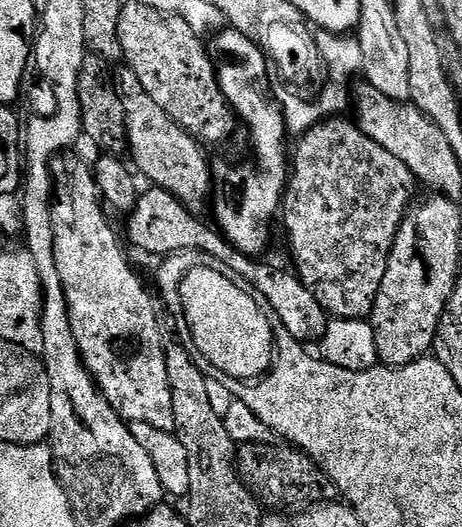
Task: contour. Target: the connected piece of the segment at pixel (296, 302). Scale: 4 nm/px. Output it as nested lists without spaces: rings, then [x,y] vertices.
[[[147,188],[140,193],[139,203],[135,205],[135,211],[126,219],[127,238],[135,246],[148,250],[151,254],[166,256],[178,254],[175,246],[182,250],[200,250],[233,268],[237,276],[249,280],[251,289],[262,301],[266,302],[268,310],[277,312],[281,316],[281,324],[289,328],[289,336],[293,336],[301,343],[318,343],[326,334],[329,315],[321,308],[317,296],[305,288],[305,284],[299,279],[298,274],[290,269],[278,270],[275,266],[266,266],[250,254],[242,254],[239,249],[232,246],[218,229],[209,227],[203,223],[202,217],[190,214],[169,192],[158,188]]]

